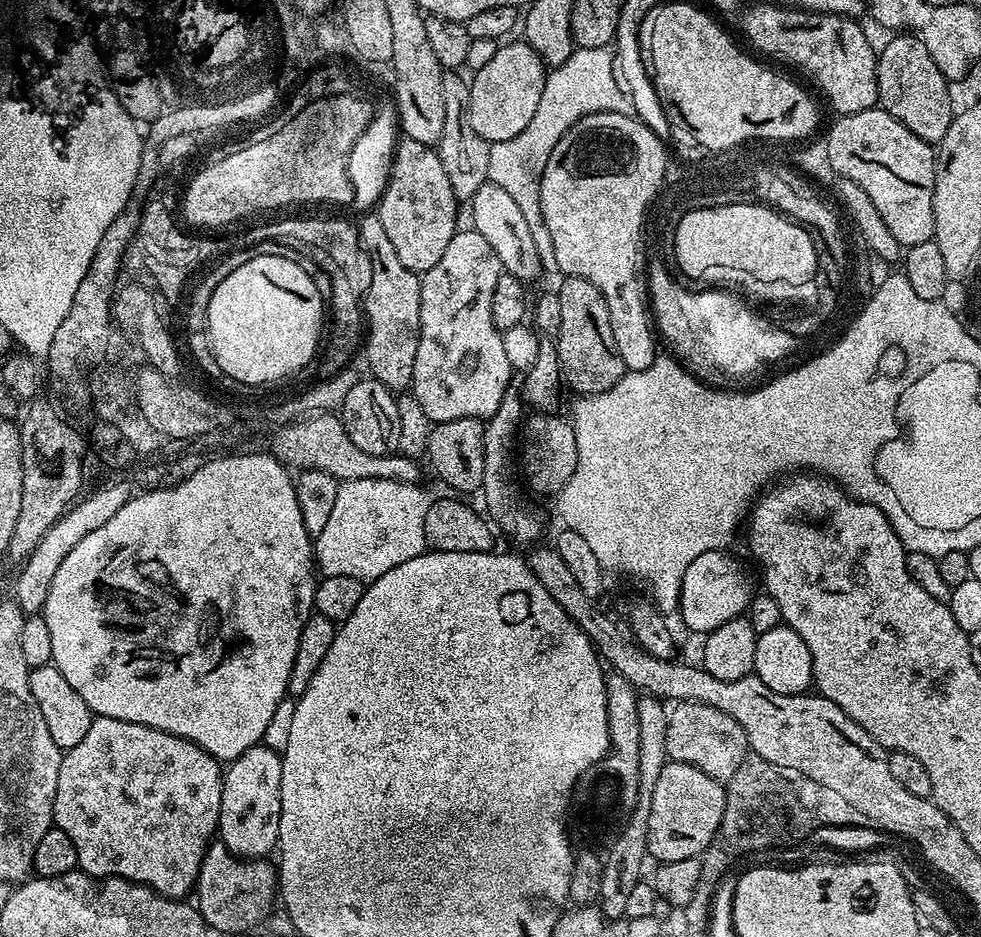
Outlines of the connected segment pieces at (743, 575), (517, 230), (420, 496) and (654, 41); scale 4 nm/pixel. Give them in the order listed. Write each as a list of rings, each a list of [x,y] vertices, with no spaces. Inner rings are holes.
[[[715,548],[698,554],[686,569],[680,587],[679,611],[684,612],[684,620],[692,632],[707,634],[718,630],[726,622],[741,619],[747,613],[754,589],[748,572],[731,556],[731,551]]]
[[[488,181],[475,194],[470,202],[470,208],[472,208],[473,231],[481,234],[482,238],[493,247],[494,254],[498,255],[501,269],[507,275],[525,282],[541,279],[541,258],[538,256],[534,236],[530,233],[530,226],[527,225],[518,202],[515,202],[502,187]]]
[[[363,478],[341,483],[334,510],[327,520],[322,534],[314,538],[314,560],[324,576],[345,575],[363,582],[382,578],[386,570],[418,558],[428,548],[426,542],[426,510],[430,510],[434,493],[428,488],[420,488],[419,483],[407,484],[386,478]]]
[[[663,2],[660,5],[654,6],[646,15],[645,20],[641,24],[640,28],[640,44],[645,53],[650,54],[652,52],[652,58],[650,54],[650,73],[652,79],[655,81],[657,94],[665,105],[685,124],[686,127],[692,131],[692,136],[706,148],[709,153],[720,152],[724,148],[729,147],[736,140],[744,140],[745,138],[754,138],[760,136],[762,138],[782,138],[785,134],[798,134],[800,132],[808,132],[808,127],[817,127],[818,120],[816,119],[816,108],[812,105],[812,100],[795,84],[792,80],[787,80],[784,76],[779,76],[772,68],[767,68],[764,64],[759,64],[756,60],[751,60],[706,13],[700,8],[695,8],[692,4],[669,4],[669,2]]]

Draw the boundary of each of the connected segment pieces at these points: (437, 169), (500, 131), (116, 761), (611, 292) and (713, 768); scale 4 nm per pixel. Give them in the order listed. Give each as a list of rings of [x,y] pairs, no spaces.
[[[401,139],[396,145],[392,175],[378,203],[378,215],[406,270],[423,274],[442,259],[450,238],[458,231],[456,207],[458,201],[437,149],[431,144]]]
[[[512,42],[501,43],[494,58],[490,58],[490,62],[470,80],[470,126],[492,144],[506,142],[530,126],[530,118],[534,118],[534,110],[538,110],[538,102],[542,99],[546,75],[544,60],[531,46],[526,42],[508,43]]]
[[[96,716],[90,730],[86,730],[86,738],[82,738],[78,746],[67,749],[61,755],[52,823],[66,834],[70,834],[70,842],[74,842],[74,850],[78,854],[79,871],[97,878],[117,876],[129,880],[131,884],[144,884],[147,888],[152,888],[161,896],[168,896],[172,900],[184,900],[187,892],[189,895],[195,889],[200,863],[209,844],[213,843],[220,826],[223,781],[221,761],[215,760],[209,752],[202,750],[194,742],[186,738],[178,738],[174,734],[166,734],[162,730],[154,730],[150,726],[142,726],[138,722],[122,722],[118,718]]]
[[[599,112],[583,116],[574,126],[570,126],[562,139],[554,146],[550,158],[546,162],[544,172],[540,176],[540,209],[542,218],[546,222],[546,230],[550,230],[550,239],[554,242],[554,254],[558,258],[558,266],[564,276],[577,276],[586,278],[586,282],[594,282],[598,290],[602,290],[602,298],[606,298],[606,306],[610,306],[610,330],[614,330],[614,346],[618,346],[618,354],[622,358],[625,369],[629,372],[641,372],[651,366],[658,359],[656,352],[657,333],[654,331],[654,317],[650,311],[650,297],[648,294],[648,281],[646,271],[639,267],[636,257],[637,228],[640,227],[640,216],[645,201],[652,192],[659,192],[664,187],[664,172],[670,160],[669,154],[664,153],[665,141],[651,132],[636,116],[614,114],[613,112]]]
[[[689,700],[677,703],[676,708],[667,713],[666,754],[669,760],[693,764],[698,770],[710,774],[710,778],[726,782],[742,766],[742,762],[750,754],[746,734],[730,714],[722,714],[722,710],[714,710],[714,706],[706,706]]]

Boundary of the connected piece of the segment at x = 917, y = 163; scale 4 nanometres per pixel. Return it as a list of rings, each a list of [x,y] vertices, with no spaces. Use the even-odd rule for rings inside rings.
[[[877,106],[870,110],[862,110],[858,114],[840,116],[837,124],[828,132],[828,164],[836,171],[837,177],[845,176],[850,182],[858,182],[866,194],[870,194],[870,202],[874,202],[878,214],[882,214],[882,222],[890,229],[890,234],[898,238],[905,249],[913,248],[918,242],[933,239],[934,230],[934,178],[936,177],[936,154],[933,145],[928,144],[918,134],[910,134],[898,118],[886,114]]]

